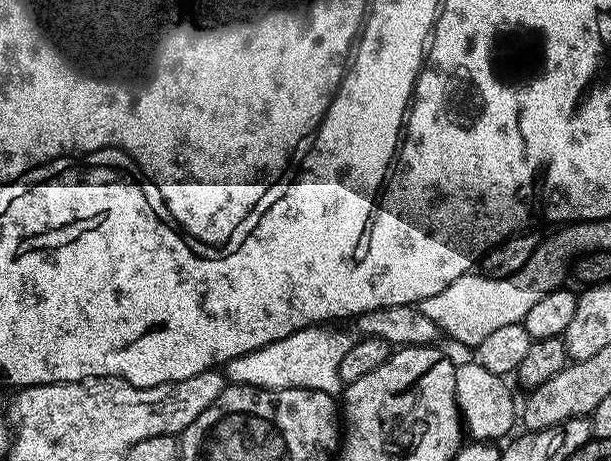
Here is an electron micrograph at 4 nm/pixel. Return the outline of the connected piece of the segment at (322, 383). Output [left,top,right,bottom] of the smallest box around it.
[225,325,352,396]

